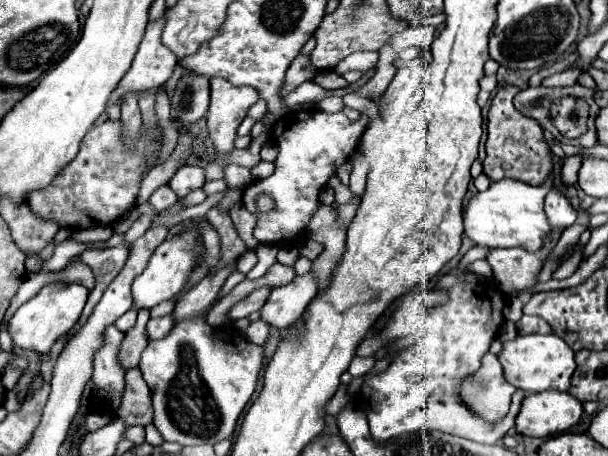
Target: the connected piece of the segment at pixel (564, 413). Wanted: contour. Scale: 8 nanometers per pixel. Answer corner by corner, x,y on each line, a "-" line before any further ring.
567,392
527,394
521,402
515,430
521,436
555,436
569,430
581,418
583,406

